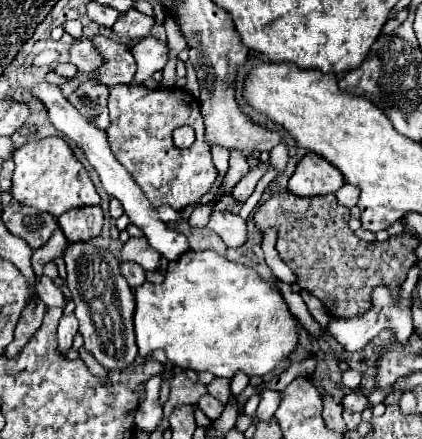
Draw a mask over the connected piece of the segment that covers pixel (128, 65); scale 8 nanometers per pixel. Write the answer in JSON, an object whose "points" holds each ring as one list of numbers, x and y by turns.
{"points":[[100,34,92,38,92,44,100,52,102,64,94,70,94,78,88,78,88,80,108,84,108,86,130,84,134,80,136,62,128,46]]}

